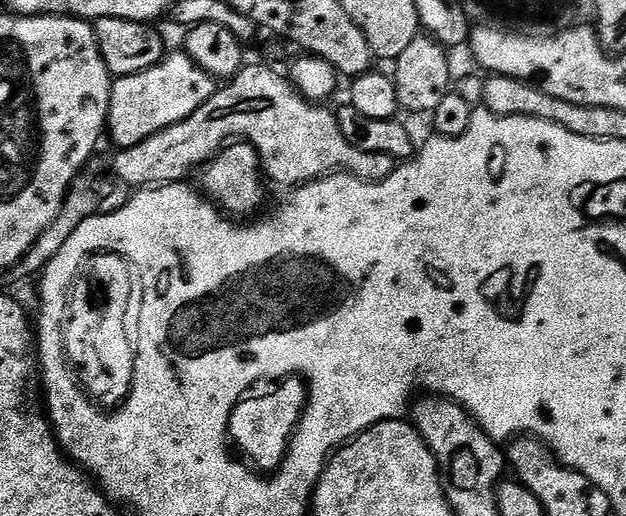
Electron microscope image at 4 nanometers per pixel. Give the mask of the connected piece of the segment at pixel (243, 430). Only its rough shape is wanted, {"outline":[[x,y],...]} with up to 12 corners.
{"outline":[[287,377],[237,404],[229,437],[262,472],[287,456],[307,383]]}

